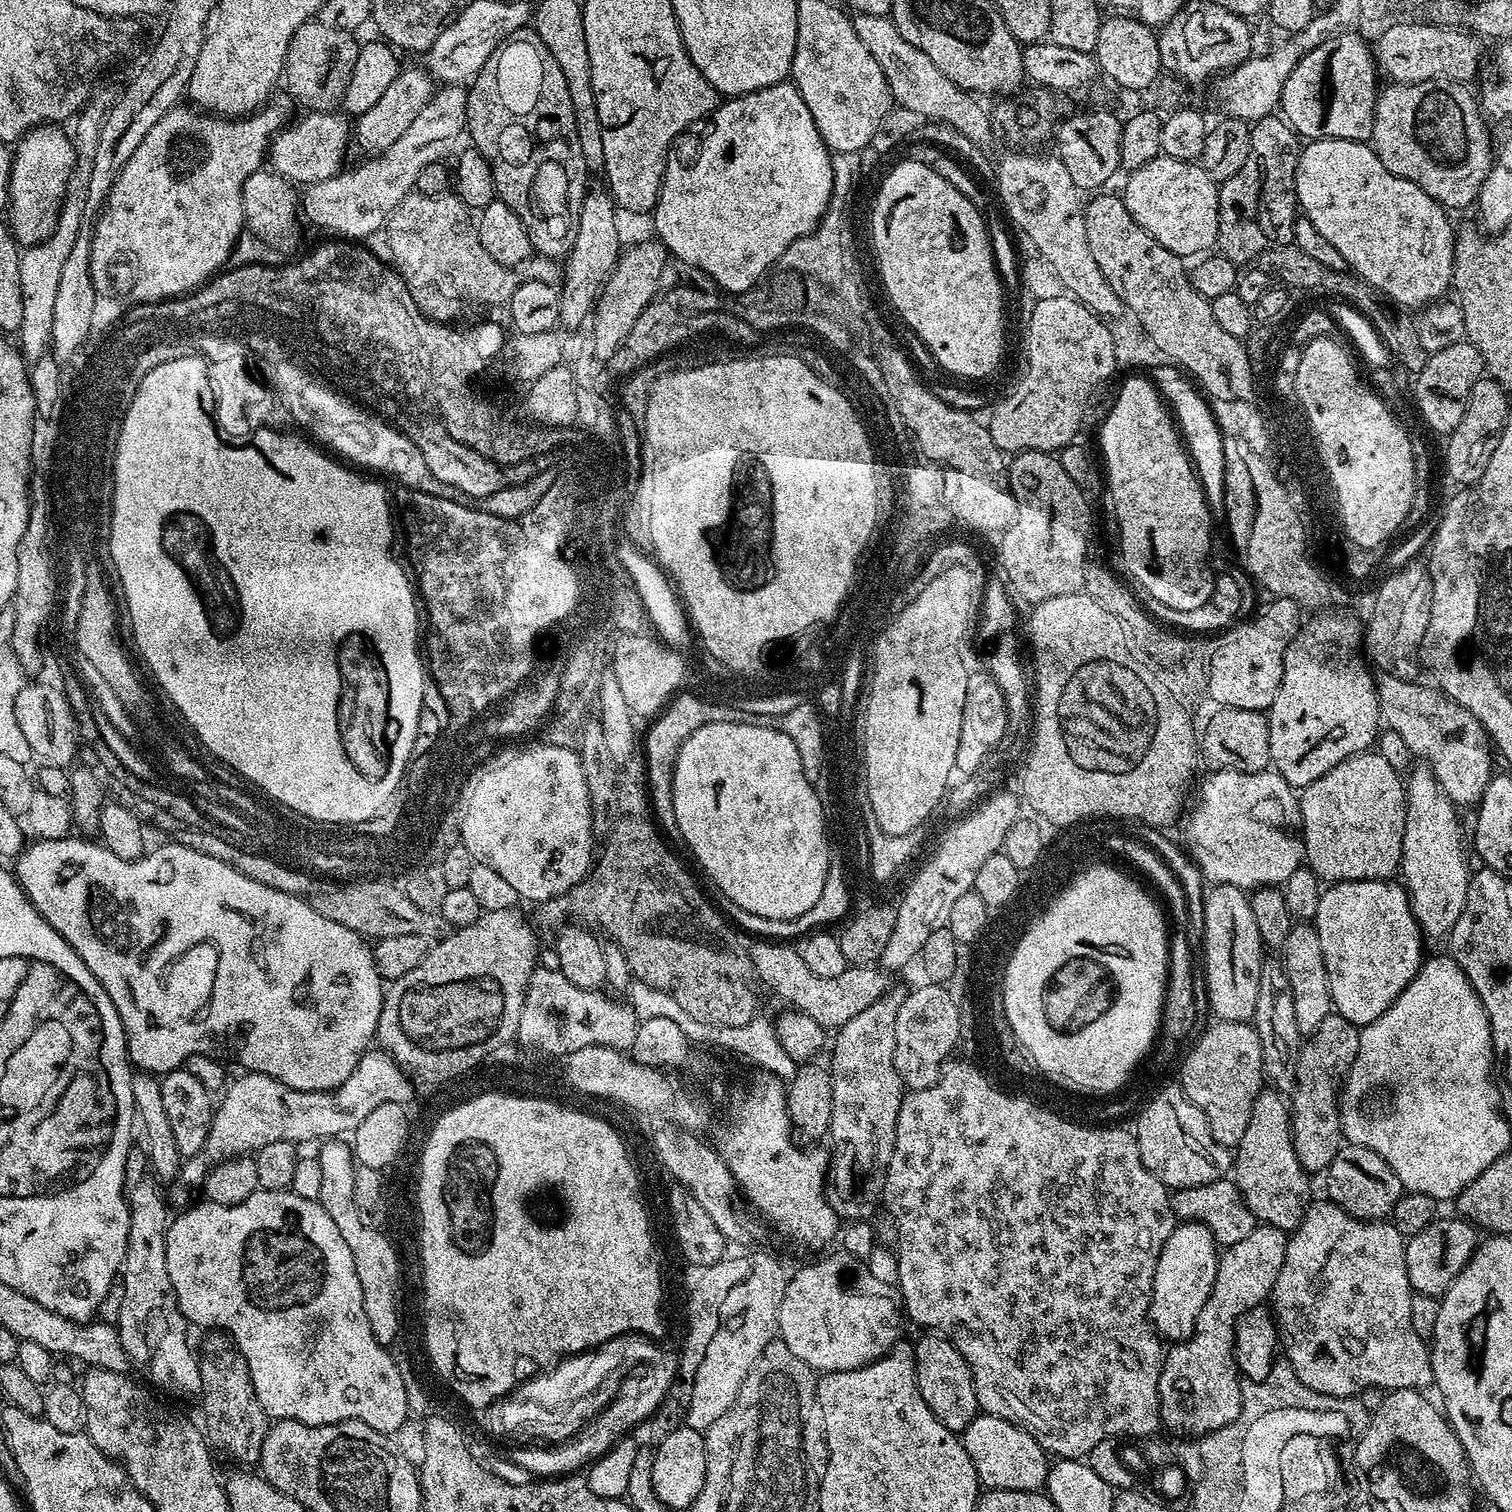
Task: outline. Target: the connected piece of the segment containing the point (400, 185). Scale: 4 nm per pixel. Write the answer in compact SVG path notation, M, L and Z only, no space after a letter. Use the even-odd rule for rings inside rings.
M459 84L437 87L430 102L418 110L418 118L410 122L406 134L402 134L390 150L381 156L365 159L365 164L357 168L341 171L339 176L307 185L302 192L303 219L305 216L316 228L329 228L333 237L345 241L364 242L367 236L375 232L377 235L388 223L390 214L394 214L398 202L414 191L418 174L422 174L426 166L447 161L447 156L453 155L456 139L466 132L467 101L467 91Z

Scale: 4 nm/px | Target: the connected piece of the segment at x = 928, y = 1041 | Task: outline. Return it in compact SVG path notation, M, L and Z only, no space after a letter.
M924 988L923 991L905 995L894 1022L894 1066L905 1089L915 1090L927 1086L955 1036L956 1011L944 992L939 988Z

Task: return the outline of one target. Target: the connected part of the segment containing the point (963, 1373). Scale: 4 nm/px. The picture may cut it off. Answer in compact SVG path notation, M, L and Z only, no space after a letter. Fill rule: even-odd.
M924 1334L920 1341L915 1341L914 1351L916 1354L916 1381L918 1390L922 1394L922 1402L934 1410L934 1418L946 1426L946 1430L962 1434L970 1422L980 1412L978 1398L974 1390L974 1378L966 1358L939 1334Z

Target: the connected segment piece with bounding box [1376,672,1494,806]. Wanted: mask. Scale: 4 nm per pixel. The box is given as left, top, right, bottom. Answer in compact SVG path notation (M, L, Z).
M1380 672L1376 676L1380 719L1391 731L1402 734L1402 739L1405 740L1406 746L1410 746L1413 757L1417 761L1426 762L1426 766L1434 774L1438 786L1450 797L1453 804L1457 806L1479 805L1482 794L1494 775L1494 769L1492 769L1494 748L1489 741L1488 732L1482 726L1482 722L1478 722L1478 718L1474 718L1474 714L1470 714L1470 710L1466 710L1466 706L1445 696L1439 687L1427 688L1426 685L1420 683L1416 680L1399 680L1388 672Z

